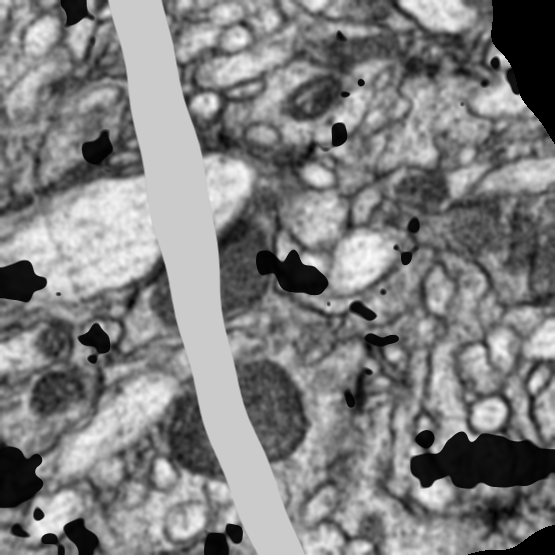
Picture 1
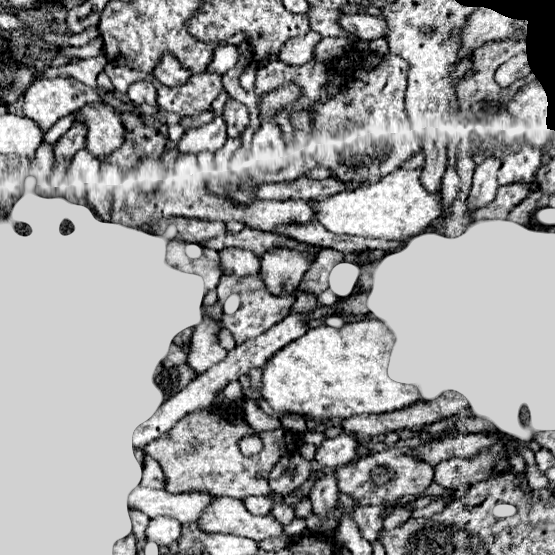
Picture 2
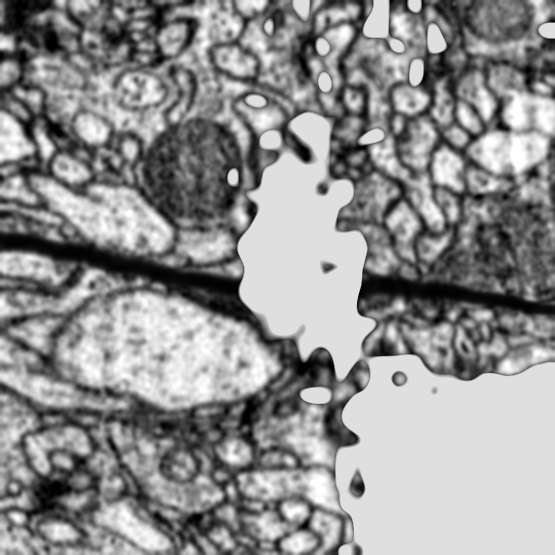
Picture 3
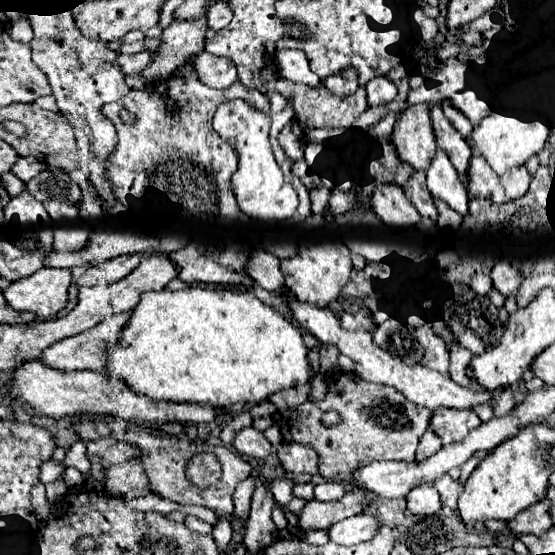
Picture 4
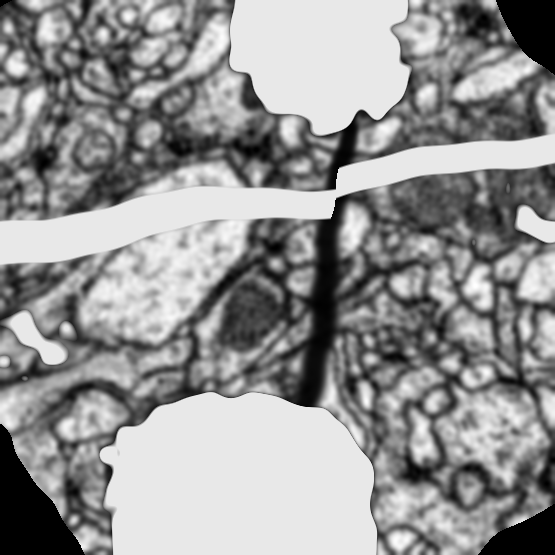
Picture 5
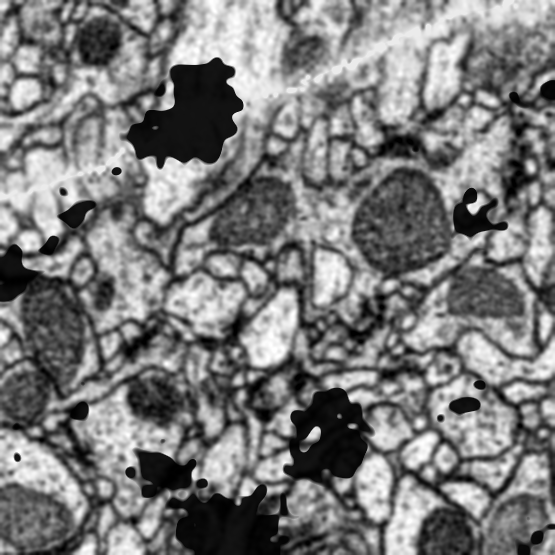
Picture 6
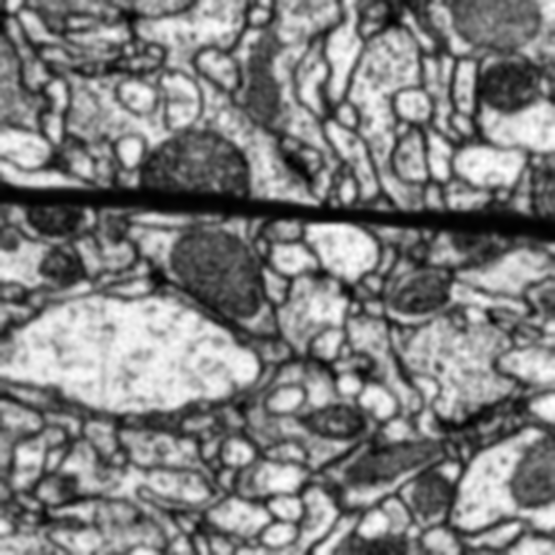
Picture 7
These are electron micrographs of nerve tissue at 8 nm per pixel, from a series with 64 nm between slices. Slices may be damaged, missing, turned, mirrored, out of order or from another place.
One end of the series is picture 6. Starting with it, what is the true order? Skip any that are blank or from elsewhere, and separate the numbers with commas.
6, 7, 1, 3, 5, 4, 2

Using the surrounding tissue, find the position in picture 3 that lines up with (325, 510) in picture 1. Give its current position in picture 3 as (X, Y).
(232, 53)

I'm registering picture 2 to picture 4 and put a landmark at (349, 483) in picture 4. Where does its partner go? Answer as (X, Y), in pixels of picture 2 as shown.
(240, 502)

